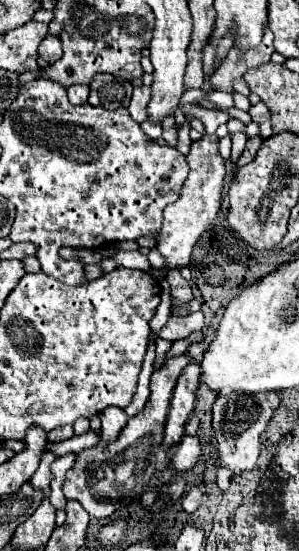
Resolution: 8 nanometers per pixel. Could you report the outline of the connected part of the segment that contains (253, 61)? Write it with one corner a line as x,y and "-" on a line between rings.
265,25
261,45
257,45
255,49
247,49
247,51
241,51
241,49
235,49
235,47
229,51
229,55
225,57
221,67
211,75
213,87
219,89
219,91
225,91
225,93
233,93
231,81
241,79
247,73
247,69
251,69
251,67
259,67
263,63
269,63
273,53
275,53
273,33

